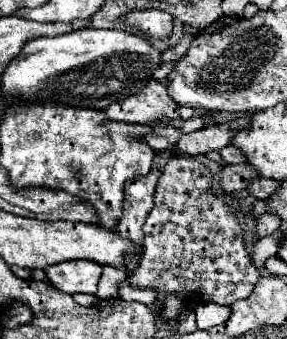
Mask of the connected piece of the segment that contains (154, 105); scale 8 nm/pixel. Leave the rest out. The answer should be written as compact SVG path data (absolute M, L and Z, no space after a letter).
M152 80L140 94L108 106L104 112L108 114L108 120L138 122L146 126L156 126L160 118L180 118L178 104L172 102L167 88L156 80Z

